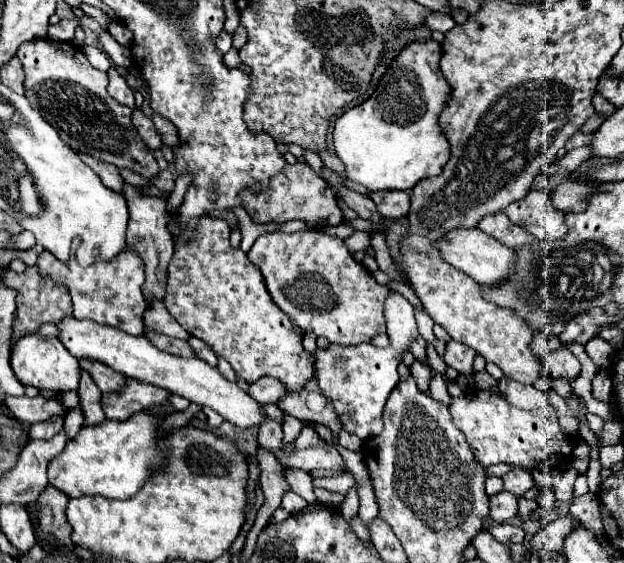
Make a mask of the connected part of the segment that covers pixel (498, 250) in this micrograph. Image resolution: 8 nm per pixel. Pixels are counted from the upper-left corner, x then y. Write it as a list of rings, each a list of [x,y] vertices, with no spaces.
[[[463,229],[463,231],[449,231],[445,239],[439,239],[435,243],[439,247],[439,253],[447,263],[451,263],[455,269],[469,275],[479,285],[497,285],[509,275],[515,273],[515,251],[499,243],[497,239],[485,235],[479,229]]]

